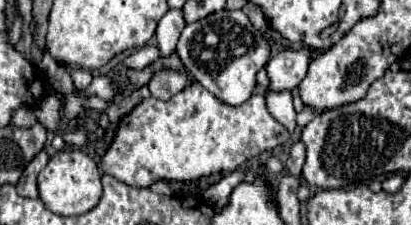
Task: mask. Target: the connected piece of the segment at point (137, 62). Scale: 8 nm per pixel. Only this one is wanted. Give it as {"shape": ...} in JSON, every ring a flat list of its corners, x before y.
{"shape":[[143,46,135,54,131,54,123,64,125,64,125,68,145,68,153,60,157,60,157,56,159,56,159,48,157,46]]}

